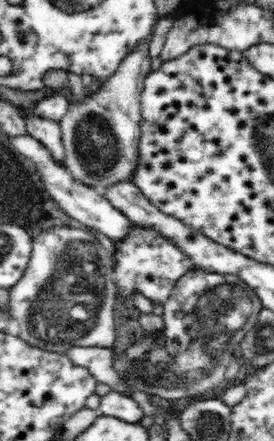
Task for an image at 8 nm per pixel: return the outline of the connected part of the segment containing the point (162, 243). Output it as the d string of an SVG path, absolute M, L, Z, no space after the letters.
M135 225L127 234L128 238L115 245L116 265L113 267L116 291L122 296L130 296L140 292L154 305L164 305L170 297L172 288L187 271L196 267L193 261L172 240L164 238L162 234Z

